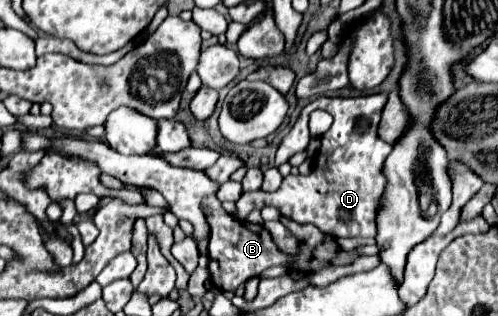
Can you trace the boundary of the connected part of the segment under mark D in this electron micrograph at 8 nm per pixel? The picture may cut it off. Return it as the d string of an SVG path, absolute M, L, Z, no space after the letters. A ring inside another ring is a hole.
M387 94L359 96L359 98L327 98L319 96L309 102L301 116L309 116L313 110L325 110L333 116L331 128L321 136L321 148L311 158L313 172L308 175L290 174L282 181L277 192L243 192L237 200L237 216L243 220L253 208L277 206L285 218L299 224L313 224L323 234L335 238L341 236L363 236L375 238L375 214L385 190L383 162L391 152L391 144L377 136L381 110L387 104Z

